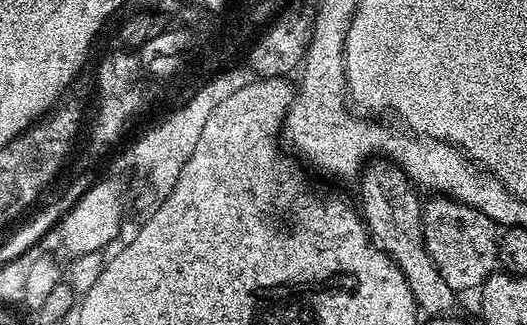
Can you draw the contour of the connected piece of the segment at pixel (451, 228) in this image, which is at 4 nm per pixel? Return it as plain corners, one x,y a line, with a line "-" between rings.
433,197
424,204
421,224
425,234
427,253
435,261
443,281
451,285
454,293
470,287
480,287
487,276
499,267
497,245
499,242
498,224
491,221
483,212
448,197

